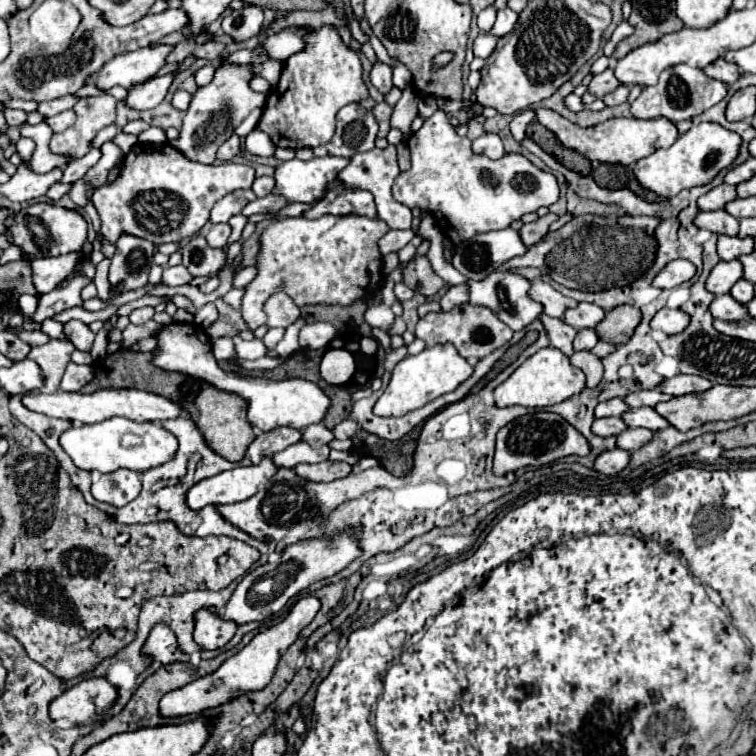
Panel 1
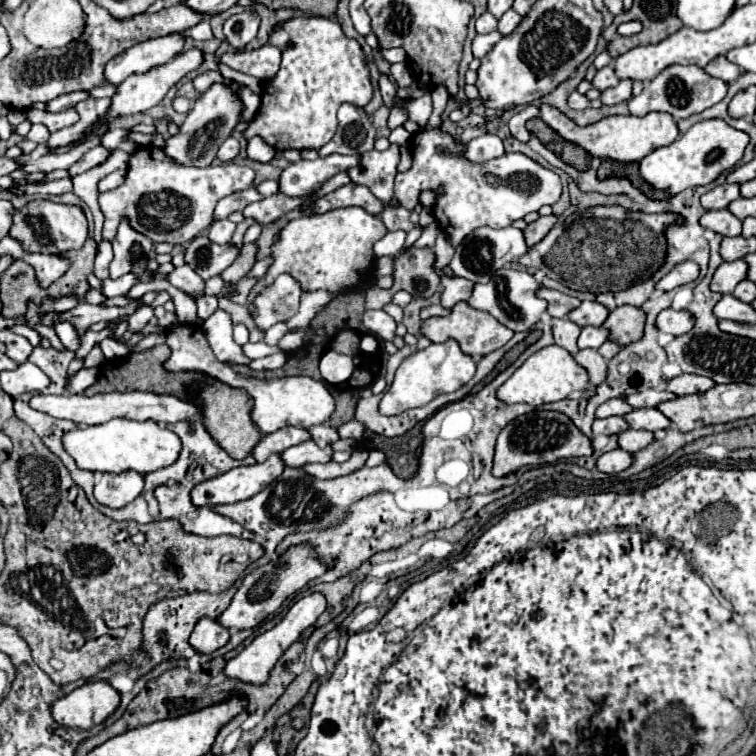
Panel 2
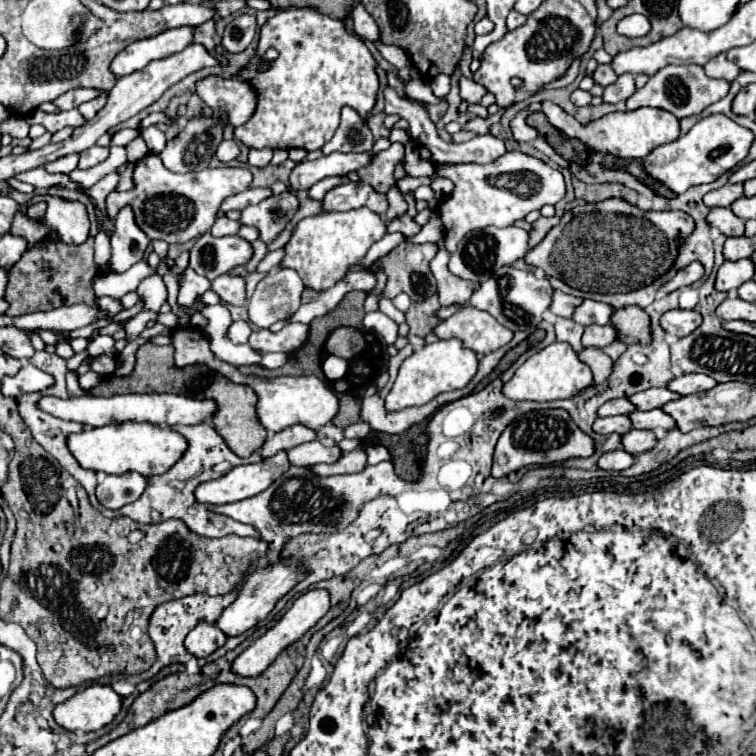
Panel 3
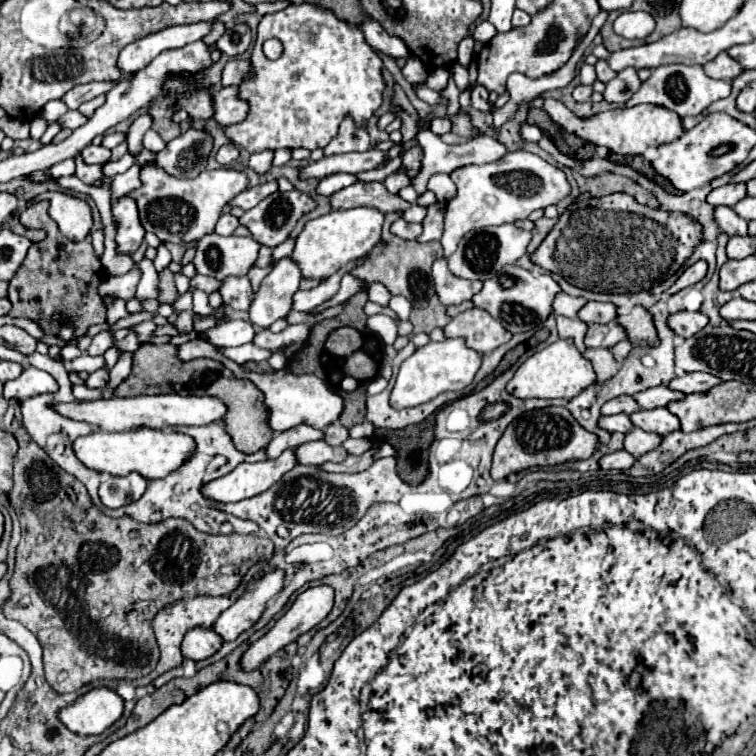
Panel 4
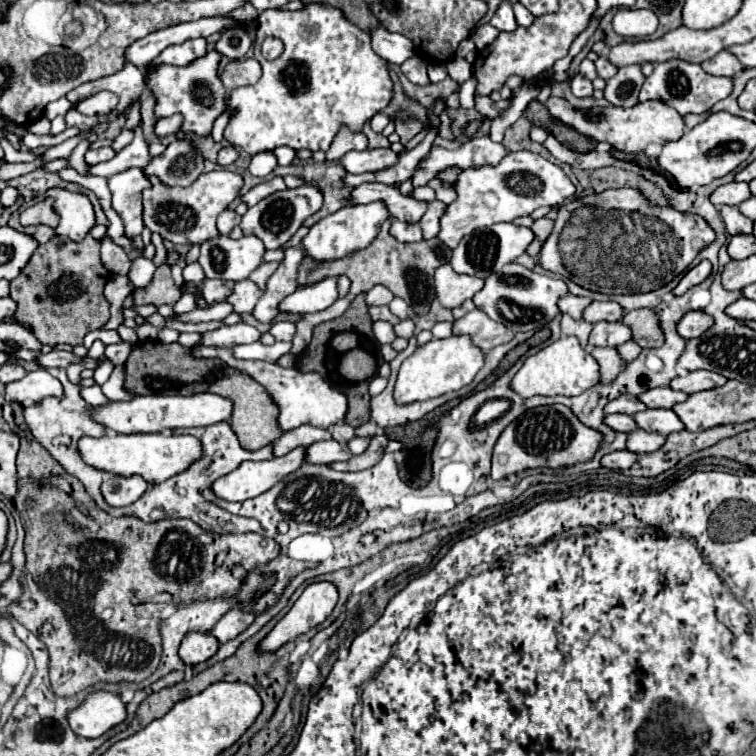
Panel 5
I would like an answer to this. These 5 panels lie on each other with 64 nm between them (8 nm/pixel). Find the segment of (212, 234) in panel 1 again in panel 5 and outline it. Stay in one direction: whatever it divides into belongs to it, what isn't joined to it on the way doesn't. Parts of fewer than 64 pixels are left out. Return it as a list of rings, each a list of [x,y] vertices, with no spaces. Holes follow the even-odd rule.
[[[224,210],[220,214],[220,218],[218,218],[218,230],[220,230],[220,234],[224,234],[224,236],[230,234],[230,230],[240,224],[240,220],[242,220],[242,216],[236,214],[234,210]]]

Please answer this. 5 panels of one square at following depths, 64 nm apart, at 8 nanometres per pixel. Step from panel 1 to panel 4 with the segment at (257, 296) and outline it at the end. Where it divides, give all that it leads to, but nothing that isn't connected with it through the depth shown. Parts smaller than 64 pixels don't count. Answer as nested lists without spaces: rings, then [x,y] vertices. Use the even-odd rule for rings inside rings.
[[[378,208],[332,210],[316,220],[310,220],[304,226],[302,234],[296,238],[296,248],[292,252],[292,258],[300,264],[302,276],[326,280],[346,262],[366,256],[380,242],[382,224],[384,224],[384,212],[378,212]]]

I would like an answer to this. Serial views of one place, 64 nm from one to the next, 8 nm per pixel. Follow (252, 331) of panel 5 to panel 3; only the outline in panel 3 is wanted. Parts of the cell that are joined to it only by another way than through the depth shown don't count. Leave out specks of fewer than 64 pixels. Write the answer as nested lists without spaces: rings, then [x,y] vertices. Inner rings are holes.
[[[236,320],[236,322],[232,322],[230,328],[228,328],[228,338],[230,338],[234,344],[244,344],[244,342],[248,342],[250,334],[252,334],[252,330],[250,330],[248,322],[244,322],[244,320]]]

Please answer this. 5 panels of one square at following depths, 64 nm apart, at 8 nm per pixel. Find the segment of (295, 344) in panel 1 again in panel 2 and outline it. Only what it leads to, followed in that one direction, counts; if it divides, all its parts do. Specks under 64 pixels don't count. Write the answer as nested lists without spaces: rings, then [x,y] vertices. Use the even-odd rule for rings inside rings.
[[[322,290],[303,291],[298,312],[286,323],[288,329],[294,330],[309,326],[316,314],[336,297],[337,294],[330,294]],[[248,342],[242,346],[242,349],[244,350],[244,354],[246,354],[246,356],[248,356],[248,358],[252,360],[265,357],[270,354],[274,354],[276,352],[284,352],[278,347],[269,349],[269,346],[264,342],[258,343]]]

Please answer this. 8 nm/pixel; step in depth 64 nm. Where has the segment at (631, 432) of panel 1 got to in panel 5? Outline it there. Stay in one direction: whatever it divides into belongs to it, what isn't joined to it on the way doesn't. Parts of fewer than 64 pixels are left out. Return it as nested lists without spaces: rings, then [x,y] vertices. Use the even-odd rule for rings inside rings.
[[[638,428],[638,430],[628,434],[626,448],[634,454],[648,454],[648,452],[656,452],[658,448],[662,448],[664,442],[666,442],[666,436]]]

